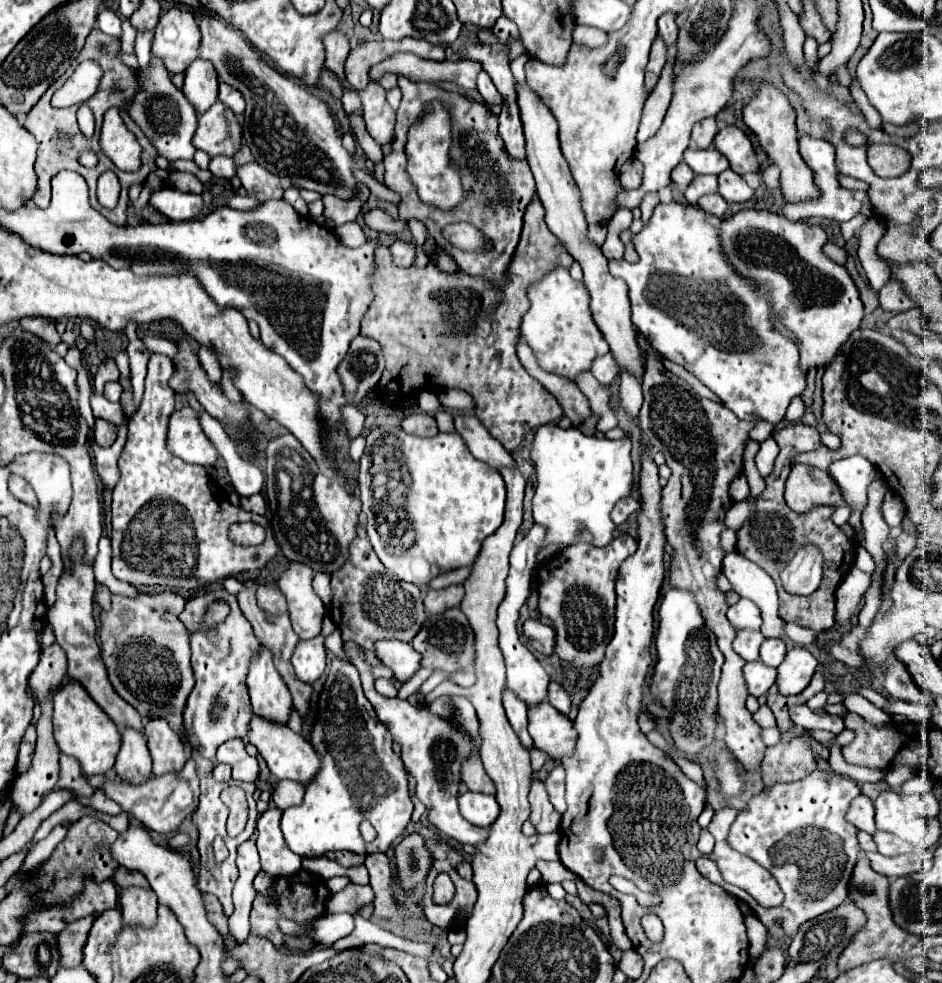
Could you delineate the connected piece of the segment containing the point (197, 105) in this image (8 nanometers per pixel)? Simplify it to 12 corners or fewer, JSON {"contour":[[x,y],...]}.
{"contour":[[198,57],[182,91],[196,113],[218,99],[214,65]]}

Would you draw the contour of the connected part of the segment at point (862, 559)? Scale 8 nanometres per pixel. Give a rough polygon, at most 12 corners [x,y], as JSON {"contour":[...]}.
{"contour":[[864,547],[856,549],[854,565],[866,573],[874,571],[874,561]]}

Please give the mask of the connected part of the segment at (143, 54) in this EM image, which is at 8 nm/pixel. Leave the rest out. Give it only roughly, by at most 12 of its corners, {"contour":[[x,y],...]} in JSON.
{"contour":[[152,31],[136,37],[134,51],[140,67],[150,61]]}

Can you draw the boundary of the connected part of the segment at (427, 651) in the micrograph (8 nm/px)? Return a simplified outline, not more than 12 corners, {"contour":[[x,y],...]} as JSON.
{"contour":[[460,609],[430,615],[414,649],[422,667],[474,669],[474,631]]}

